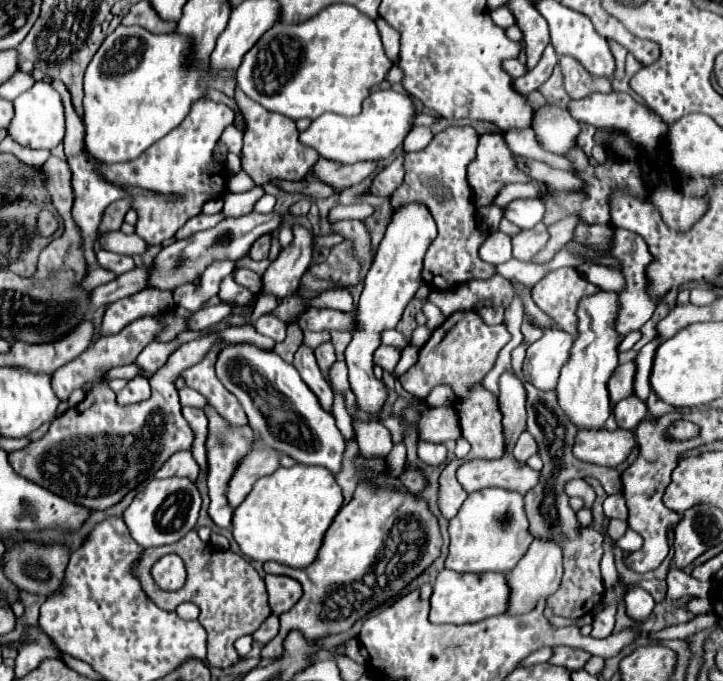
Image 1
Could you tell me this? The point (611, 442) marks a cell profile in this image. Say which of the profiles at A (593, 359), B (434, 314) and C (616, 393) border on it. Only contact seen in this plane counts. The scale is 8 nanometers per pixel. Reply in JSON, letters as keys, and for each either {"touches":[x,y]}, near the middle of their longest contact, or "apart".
{"A":{"touches":[591,428]},"B":"apart","C":"apart"}

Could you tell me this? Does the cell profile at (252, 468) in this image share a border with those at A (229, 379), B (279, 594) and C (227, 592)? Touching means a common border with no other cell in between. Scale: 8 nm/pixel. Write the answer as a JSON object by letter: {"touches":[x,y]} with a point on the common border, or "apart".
{"A":{"touches":[271,448]},"B":"apart","C":"apart"}

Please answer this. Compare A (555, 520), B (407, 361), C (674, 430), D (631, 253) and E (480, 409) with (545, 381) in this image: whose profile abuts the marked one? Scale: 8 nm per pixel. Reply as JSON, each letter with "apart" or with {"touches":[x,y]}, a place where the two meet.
{"A":{"touches":[524,376]},"B":"apart","C":"apart","D":"apart","E":"apart"}

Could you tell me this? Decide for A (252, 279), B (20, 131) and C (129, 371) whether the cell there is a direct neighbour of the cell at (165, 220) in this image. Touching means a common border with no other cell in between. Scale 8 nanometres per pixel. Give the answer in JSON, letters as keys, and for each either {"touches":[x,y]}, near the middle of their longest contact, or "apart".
{"A":"apart","B":{"touches":[63,107]},"C":"apart"}

